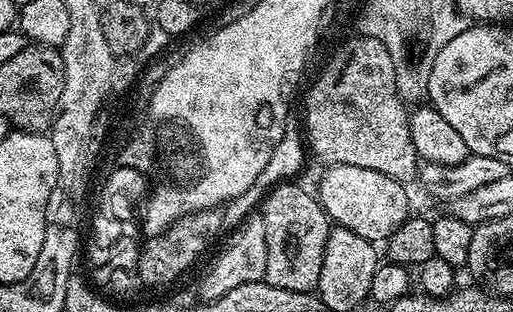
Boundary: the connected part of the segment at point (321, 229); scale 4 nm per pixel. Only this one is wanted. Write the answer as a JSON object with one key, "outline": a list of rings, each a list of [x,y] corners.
{"outline":[[[293,184],[274,185],[265,197],[265,206],[259,209],[267,241],[267,269],[263,279],[273,287],[312,293],[319,283],[331,222],[310,190],[308,193],[303,186]]]}

